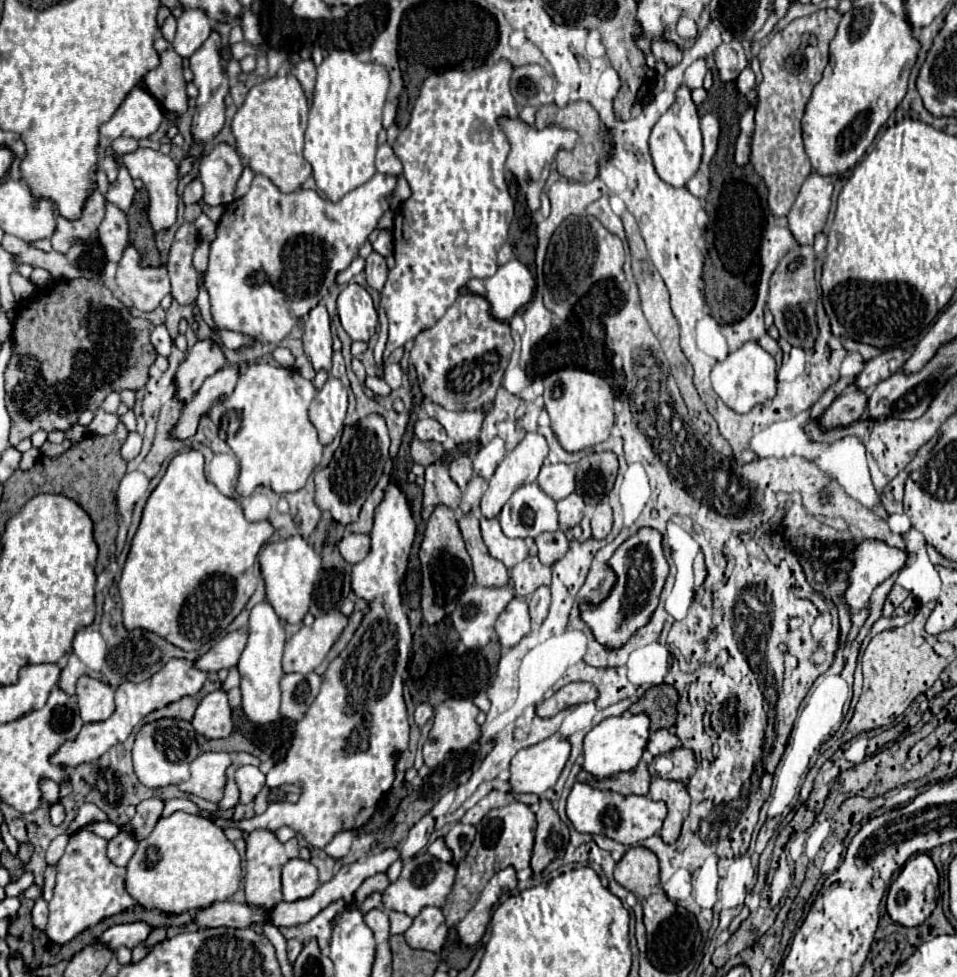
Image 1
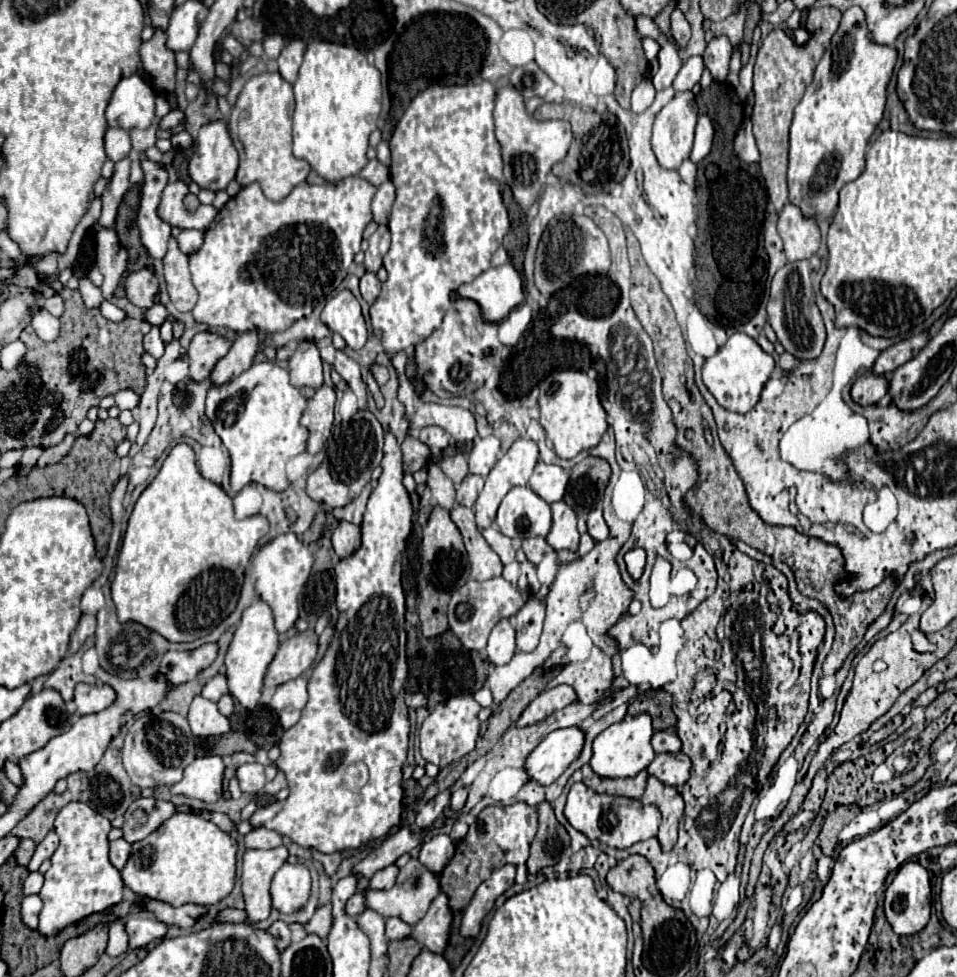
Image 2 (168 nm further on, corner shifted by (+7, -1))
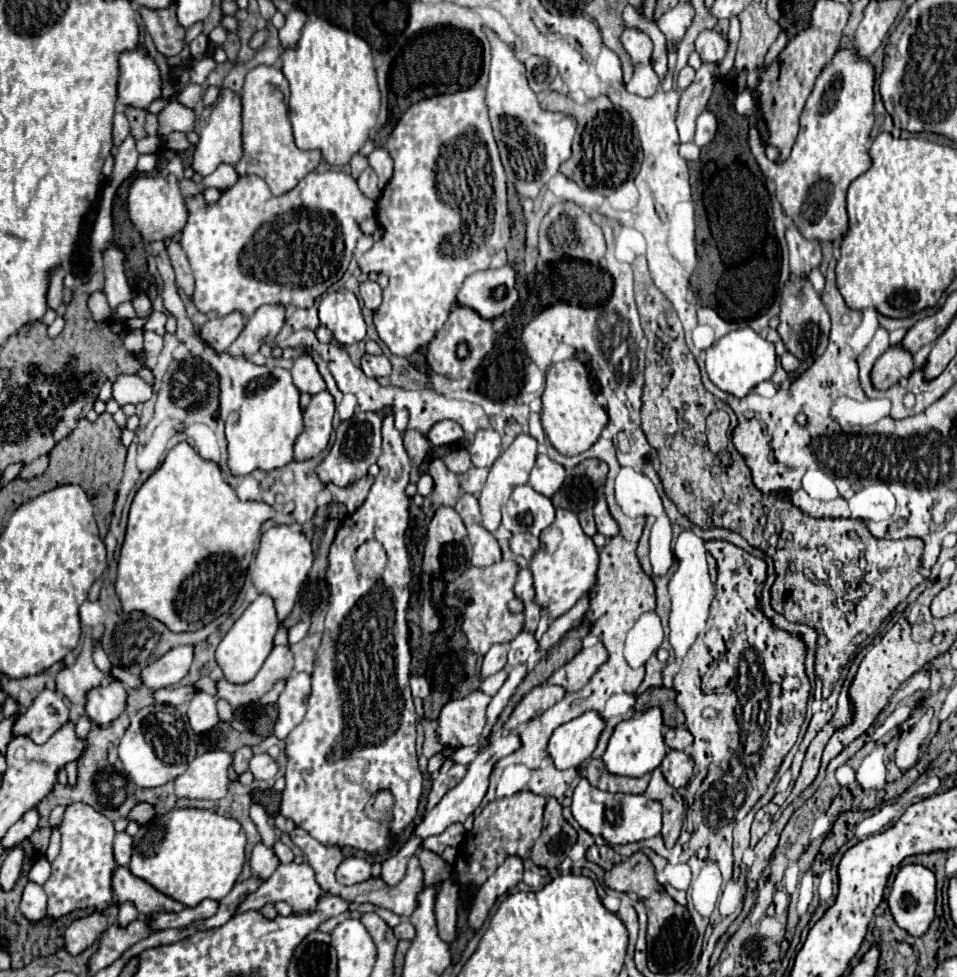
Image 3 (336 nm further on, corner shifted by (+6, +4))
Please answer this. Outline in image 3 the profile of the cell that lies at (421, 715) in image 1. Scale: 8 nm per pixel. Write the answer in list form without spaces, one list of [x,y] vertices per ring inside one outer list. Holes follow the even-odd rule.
[[[411,676],[411,692],[413,698],[427,698],[429,696],[429,684],[423,676]]]

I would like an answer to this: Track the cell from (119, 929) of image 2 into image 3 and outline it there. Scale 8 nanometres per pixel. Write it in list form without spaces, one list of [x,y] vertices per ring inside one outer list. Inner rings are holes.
[[[125,902],[125,904],[121,904],[119,906],[119,916],[117,916],[117,924],[121,926],[121,928],[125,928],[127,924],[131,924],[133,920],[137,920],[139,918],[139,912],[137,912],[137,908],[131,904],[131,902]]]

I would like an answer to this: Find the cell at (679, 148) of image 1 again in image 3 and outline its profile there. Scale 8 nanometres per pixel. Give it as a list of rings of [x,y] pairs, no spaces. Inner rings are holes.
[[[703,64],[697,70],[697,76],[695,76],[693,84],[681,92],[677,118],[675,118],[675,126],[677,126],[677,132],[679,132],[679,142],[681,144],[693,142],[695,120],[705,110],[707,100],[713,92],[713,82],[715,82],[713,68],[715,68],[715,64]]]

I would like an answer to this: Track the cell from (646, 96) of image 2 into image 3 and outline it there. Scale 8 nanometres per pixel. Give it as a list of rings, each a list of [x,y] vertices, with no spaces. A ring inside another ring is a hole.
[[[635,58],[635,78],[629,82],[629,92],[635,92],[639,96],[653,96],[657,92],[659,78],[651,70],[649,64],[637,64],[637,60],[639,58]],[[645,74],[649,74],[649,76],[645,76]]]

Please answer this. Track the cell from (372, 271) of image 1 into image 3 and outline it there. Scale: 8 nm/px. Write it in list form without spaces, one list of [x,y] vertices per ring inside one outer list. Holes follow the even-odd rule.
[[[373,280],[361,282],[361,298],[363,298],[365,308],[375,310],[381,304],[381,286]]]

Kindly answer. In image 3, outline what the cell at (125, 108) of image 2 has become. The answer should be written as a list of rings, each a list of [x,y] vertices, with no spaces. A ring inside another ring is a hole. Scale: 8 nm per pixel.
[[[135,48],[121,54],[119,66],[119,102],[123,106],[147,110],[149,104],[161,94],[161,76],[155,60],[143,54],[143,48]]]

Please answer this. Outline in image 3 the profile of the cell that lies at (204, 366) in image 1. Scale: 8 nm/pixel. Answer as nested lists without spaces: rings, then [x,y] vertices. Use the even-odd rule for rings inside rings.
[[[233,312],[225,318],[215,318],[215,320],[209,320],[199,336],[215,350],[215,352],[225,352],[229,348],[229,344],[241,334],[245,326],[245,318],[239,314],[239,312]]]

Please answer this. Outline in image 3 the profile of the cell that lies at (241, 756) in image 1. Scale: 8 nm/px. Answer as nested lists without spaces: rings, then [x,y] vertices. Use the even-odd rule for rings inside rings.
[[[243,746],[243,748],[239,748],[239,750],[233,754],[233,768],[235,768],[237,774],[243,774],[243,772],[247,770],[247,764],[249,764],[251,756],[253,756],[253,752],[251,752],[249,746]]]

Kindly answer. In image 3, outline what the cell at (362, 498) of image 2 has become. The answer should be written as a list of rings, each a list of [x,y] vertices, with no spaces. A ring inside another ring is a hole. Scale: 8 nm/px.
[[[365,476],[365,478],[357,480],[351,486],[345,486],[345,488],[339,488],[333,484],[327,484],[327,488],[333,494],[335,502],[341,502],[347,506],[349,512],[355,512],[355,508],[359,508],[359,504],[363,504],[363,500],[367,498],[371,484],[373,484],[373,476]]]

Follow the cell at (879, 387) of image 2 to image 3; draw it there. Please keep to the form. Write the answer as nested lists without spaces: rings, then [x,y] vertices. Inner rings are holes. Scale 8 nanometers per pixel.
[[[891,346],[873,366],[871,370],[871,384],[877,390],[887,390],[891,384],[905,380],[913,372],[911,354],[905,352],[901,346]]]

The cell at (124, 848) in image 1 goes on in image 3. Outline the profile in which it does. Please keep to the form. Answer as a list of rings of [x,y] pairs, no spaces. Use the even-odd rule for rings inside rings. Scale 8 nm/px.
[[[125,832],[117,834],[115,836],[115,844],[113,844],[113,850],[115,850],[115,860],[119,866],[127,866],[129,864],[129,858],[131,858],[131,836],[127,836]]]

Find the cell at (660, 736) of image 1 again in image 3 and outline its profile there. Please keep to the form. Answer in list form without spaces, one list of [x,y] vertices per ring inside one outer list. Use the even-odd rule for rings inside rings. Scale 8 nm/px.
[[[685,726],[669,728],[663,738],[665,738],[667,748],[673,748],[673,750],[685,750],[687,746],[693,744],[693,736],[691,736],[691,732]]]

